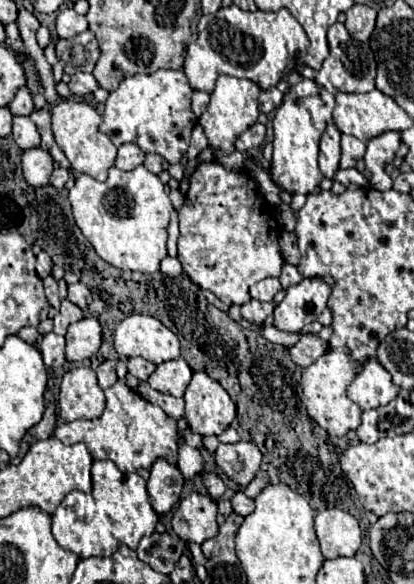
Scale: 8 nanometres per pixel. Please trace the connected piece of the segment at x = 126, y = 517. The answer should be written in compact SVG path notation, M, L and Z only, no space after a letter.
M95 460L91 468L91 478L91 494L95 500L93 516L81 516L81 504L71 502L71 494L67 494L51 516L55 540L81 558L111 556L119 548L119 544L127 544L131 550L135 550L143 536L151 536L155 532L155 524L159 520L157 512L149 502L145 480L135 472L121 472L111 460Z

